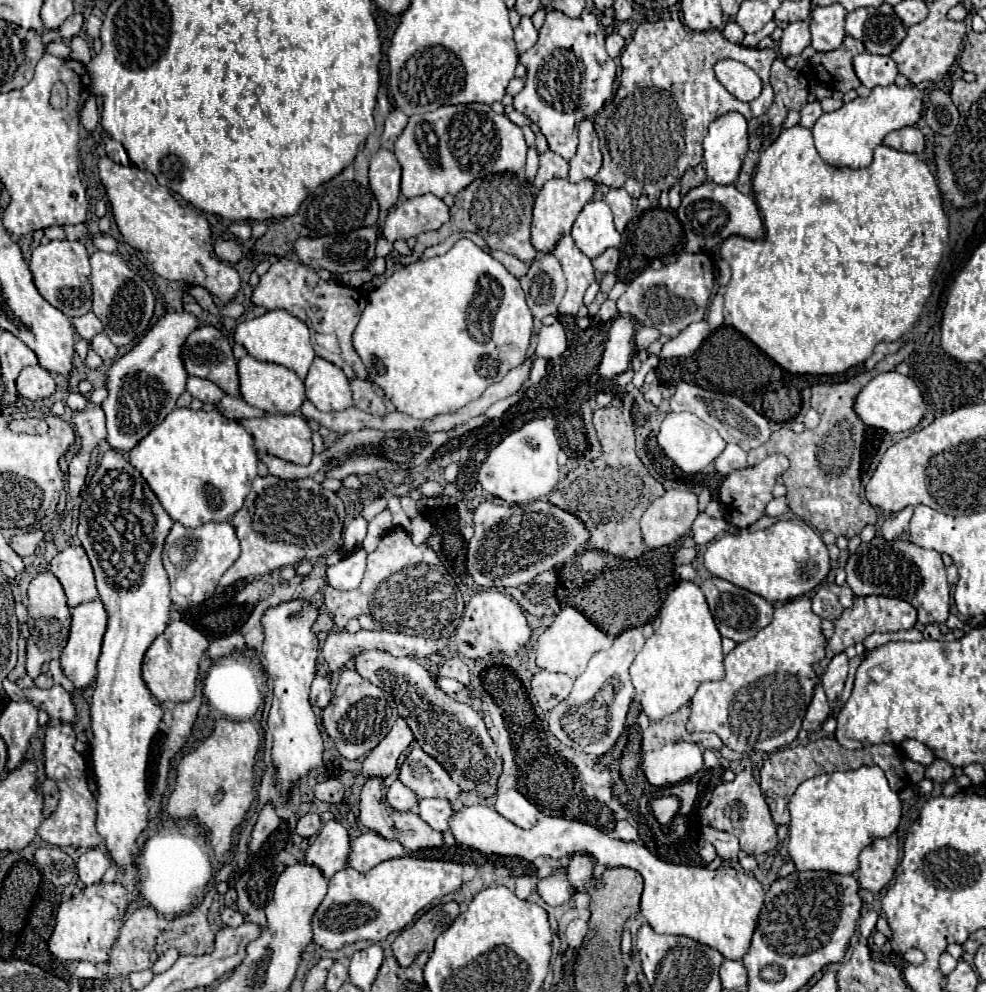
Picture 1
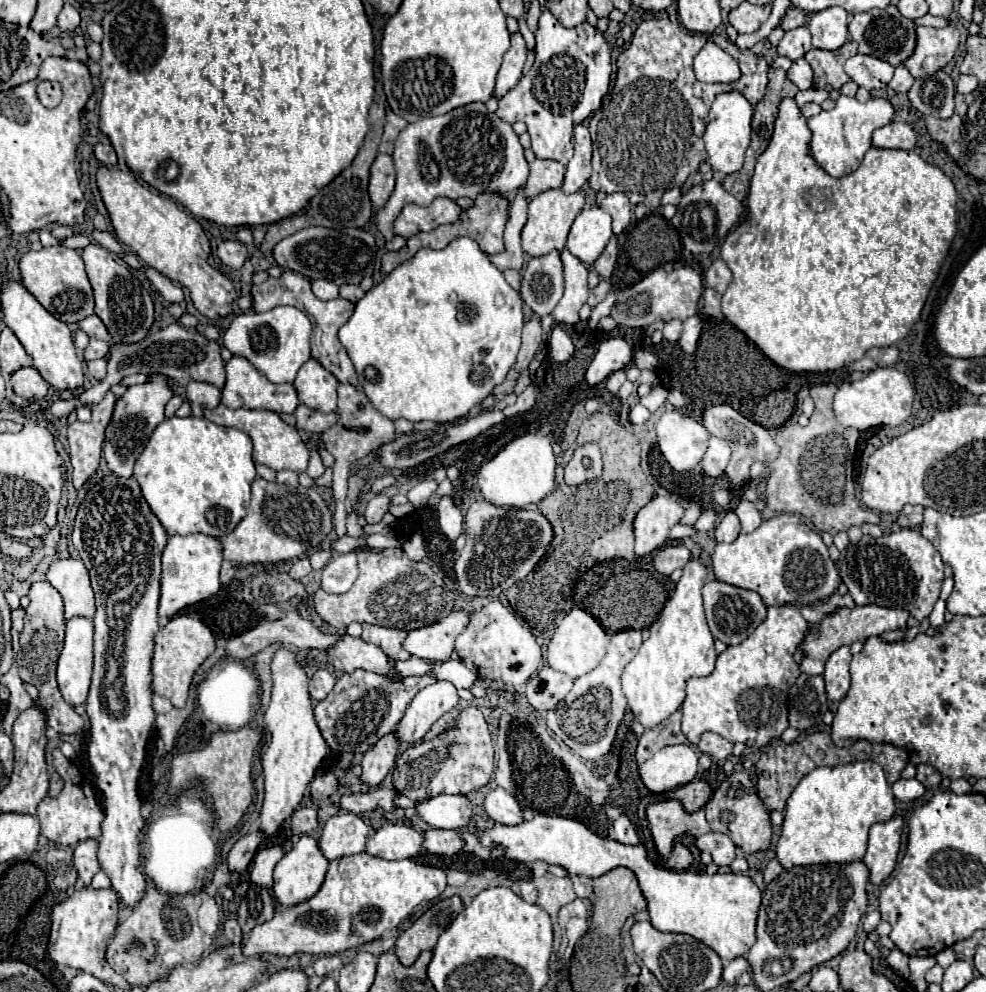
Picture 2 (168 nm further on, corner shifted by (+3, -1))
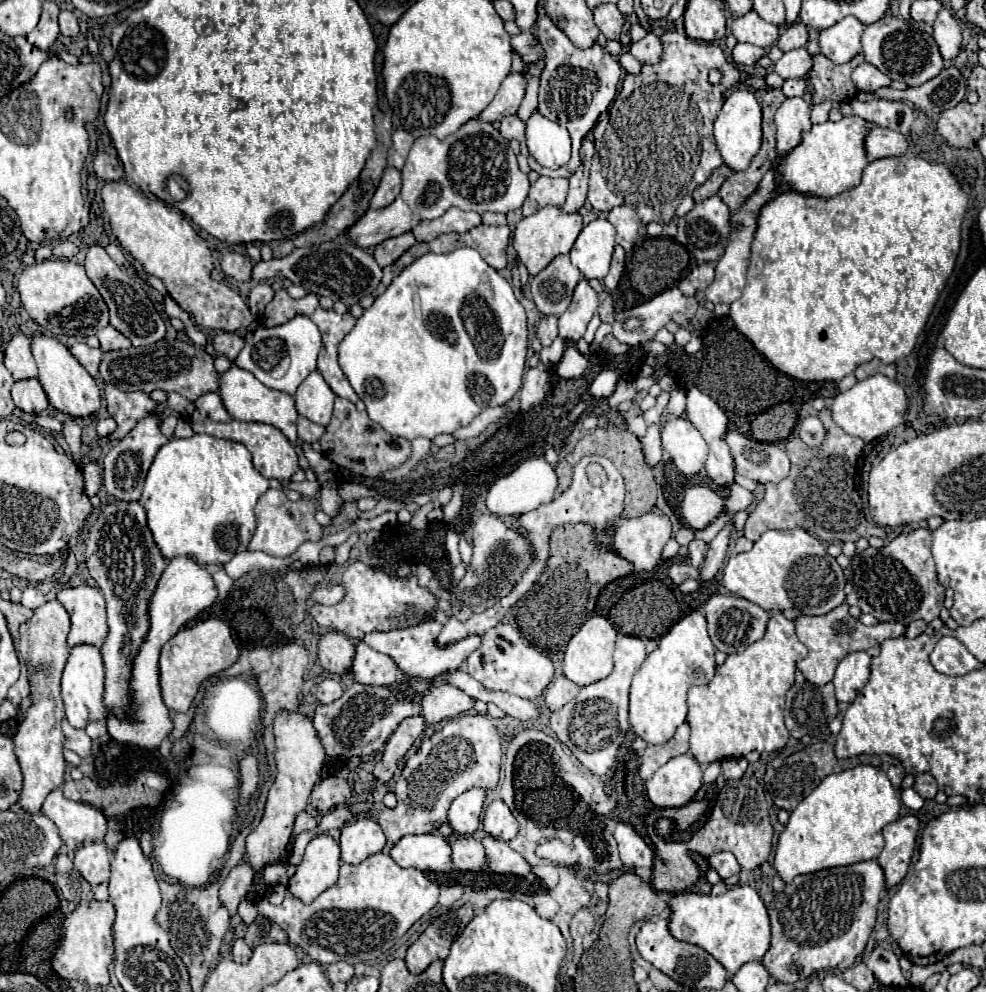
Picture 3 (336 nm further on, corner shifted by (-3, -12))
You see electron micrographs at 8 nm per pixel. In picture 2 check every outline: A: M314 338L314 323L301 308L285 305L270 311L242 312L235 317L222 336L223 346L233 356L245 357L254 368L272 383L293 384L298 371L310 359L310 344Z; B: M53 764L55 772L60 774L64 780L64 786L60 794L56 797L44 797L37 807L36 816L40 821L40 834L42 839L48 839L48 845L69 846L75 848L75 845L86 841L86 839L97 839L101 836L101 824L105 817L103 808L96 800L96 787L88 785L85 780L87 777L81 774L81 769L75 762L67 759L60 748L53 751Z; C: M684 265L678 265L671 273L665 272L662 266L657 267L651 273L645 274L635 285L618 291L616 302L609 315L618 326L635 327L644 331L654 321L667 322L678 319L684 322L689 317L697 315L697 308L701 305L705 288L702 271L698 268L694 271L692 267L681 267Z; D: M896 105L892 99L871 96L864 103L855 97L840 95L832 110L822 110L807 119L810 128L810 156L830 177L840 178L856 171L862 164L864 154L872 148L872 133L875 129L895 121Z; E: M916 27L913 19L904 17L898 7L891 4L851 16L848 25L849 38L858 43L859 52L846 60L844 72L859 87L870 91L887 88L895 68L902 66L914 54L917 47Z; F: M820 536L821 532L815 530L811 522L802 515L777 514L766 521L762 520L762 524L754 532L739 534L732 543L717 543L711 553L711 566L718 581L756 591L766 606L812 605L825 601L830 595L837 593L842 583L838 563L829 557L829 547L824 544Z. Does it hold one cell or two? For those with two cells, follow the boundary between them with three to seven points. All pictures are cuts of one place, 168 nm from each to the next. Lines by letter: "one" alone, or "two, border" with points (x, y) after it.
A: one
B: one
C: one
D: one
E: two, border (858, 52), (877, 56), (895, 67)
F: one

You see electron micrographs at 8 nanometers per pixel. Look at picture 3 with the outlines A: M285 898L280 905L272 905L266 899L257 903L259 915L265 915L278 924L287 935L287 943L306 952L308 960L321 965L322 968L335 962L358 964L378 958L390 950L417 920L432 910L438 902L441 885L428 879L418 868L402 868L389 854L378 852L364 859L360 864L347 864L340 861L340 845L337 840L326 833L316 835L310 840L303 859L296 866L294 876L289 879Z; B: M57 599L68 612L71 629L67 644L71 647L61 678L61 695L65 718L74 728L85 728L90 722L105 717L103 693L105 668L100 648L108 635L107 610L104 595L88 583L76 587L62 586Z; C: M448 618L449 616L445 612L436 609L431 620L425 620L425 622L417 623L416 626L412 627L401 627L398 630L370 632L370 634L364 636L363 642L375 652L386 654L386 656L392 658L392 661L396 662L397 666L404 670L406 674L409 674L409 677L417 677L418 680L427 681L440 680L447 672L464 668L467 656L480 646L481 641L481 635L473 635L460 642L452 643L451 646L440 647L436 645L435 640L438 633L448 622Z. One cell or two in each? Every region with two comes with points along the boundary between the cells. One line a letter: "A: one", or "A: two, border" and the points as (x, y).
A: two, border (341, 863), (336, 881), (310, 902), (302, 901), (287, 891)
B: two, border (71, 647), (77, 643), (87, 643), (93, 644), (99, 649)
C: one

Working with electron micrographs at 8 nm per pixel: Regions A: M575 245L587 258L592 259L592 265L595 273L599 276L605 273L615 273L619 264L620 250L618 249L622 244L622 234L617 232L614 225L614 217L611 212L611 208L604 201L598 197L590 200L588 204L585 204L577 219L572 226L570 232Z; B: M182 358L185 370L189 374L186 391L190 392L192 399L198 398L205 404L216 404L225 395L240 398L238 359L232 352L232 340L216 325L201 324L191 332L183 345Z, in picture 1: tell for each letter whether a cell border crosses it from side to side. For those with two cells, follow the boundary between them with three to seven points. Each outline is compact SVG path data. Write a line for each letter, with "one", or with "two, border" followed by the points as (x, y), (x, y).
A: two, border (618, 247), (609, 247), (591, 258)
B: two, border (189, 377), (197, 376), (209, 379), (225, 394)

